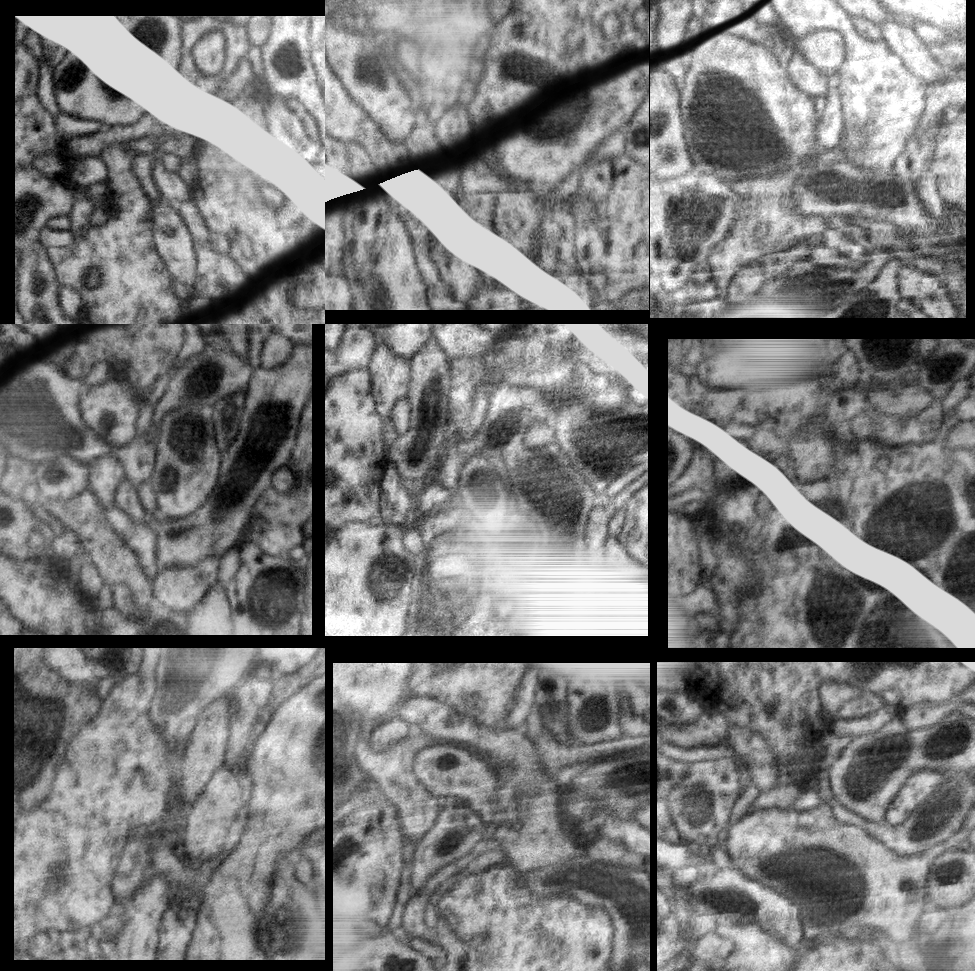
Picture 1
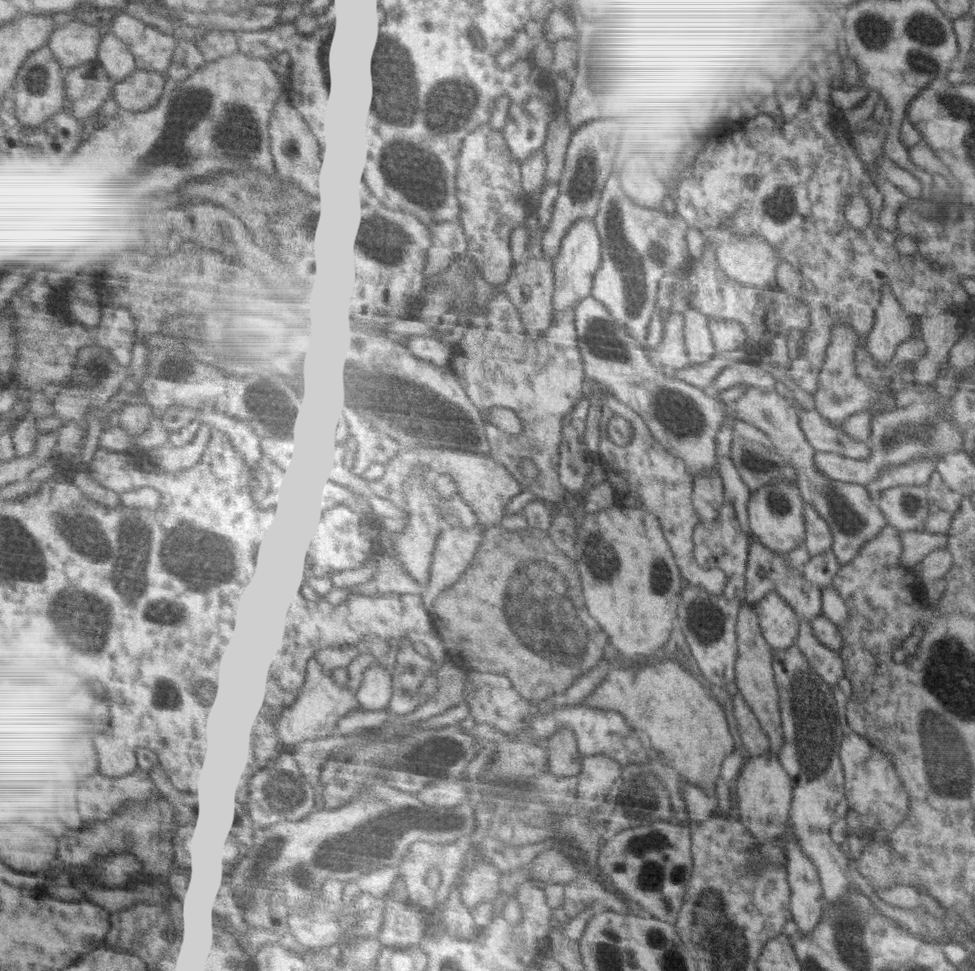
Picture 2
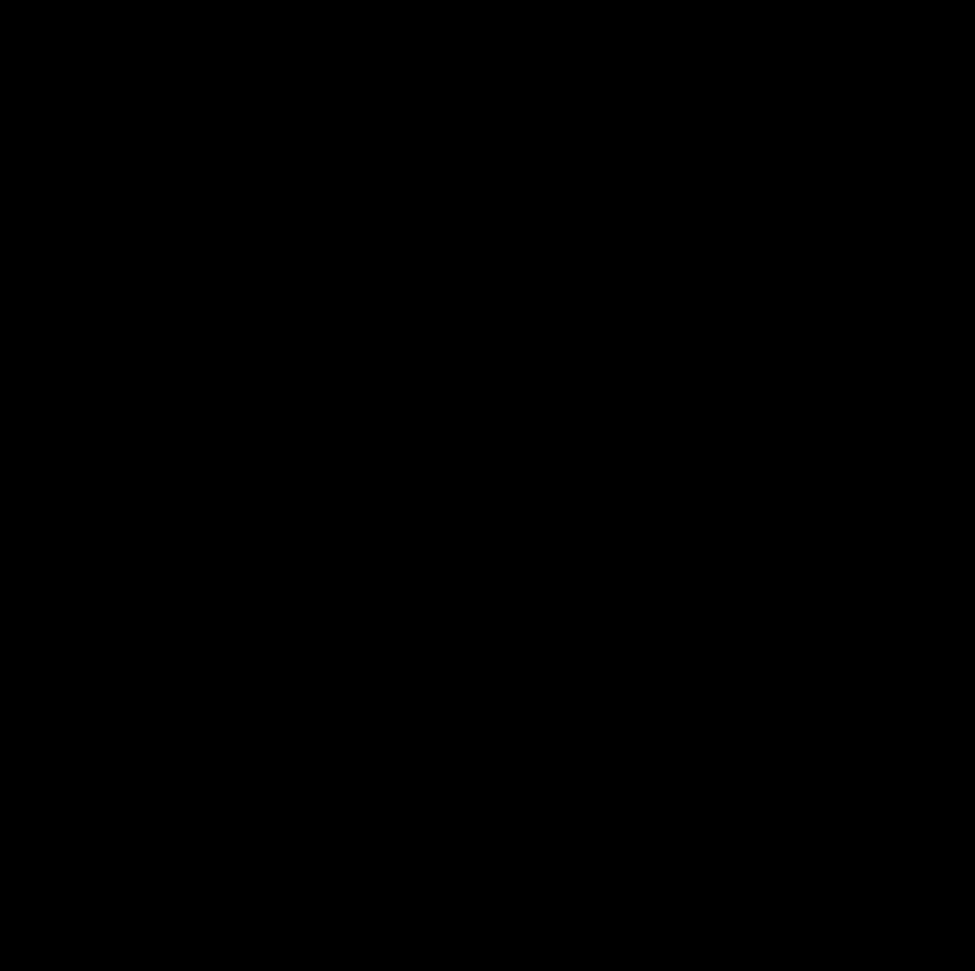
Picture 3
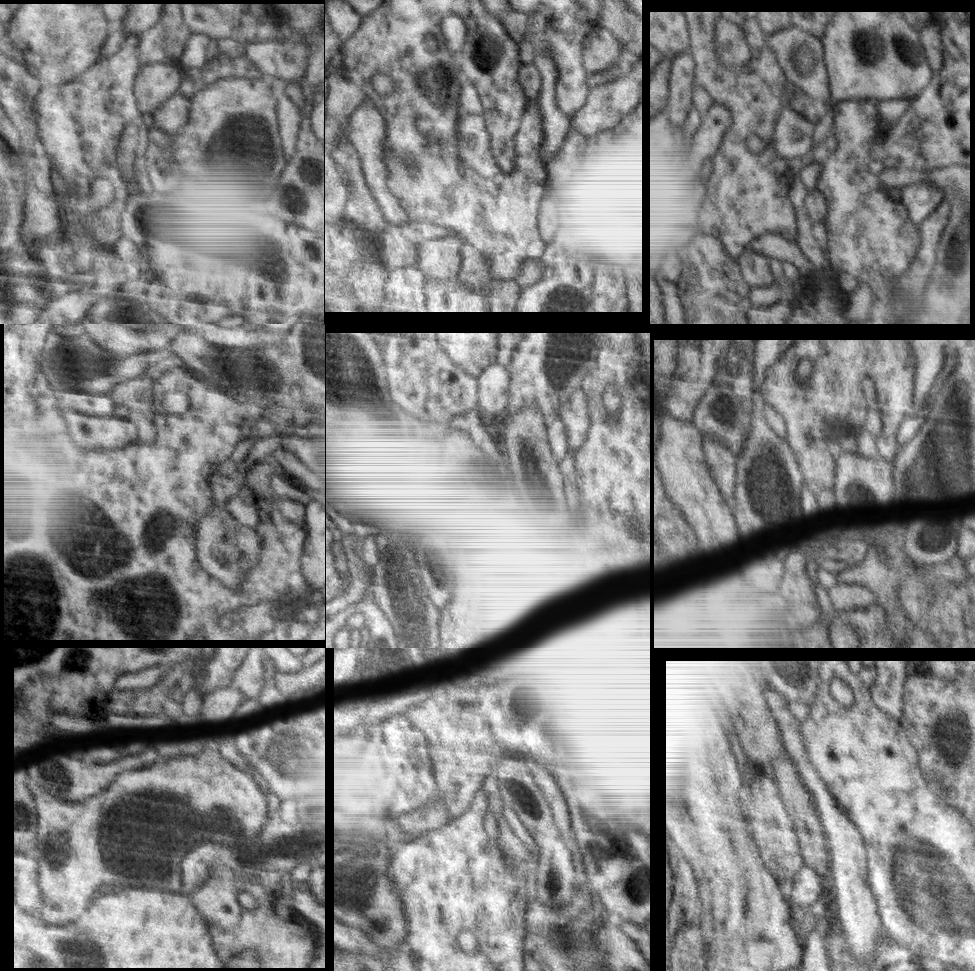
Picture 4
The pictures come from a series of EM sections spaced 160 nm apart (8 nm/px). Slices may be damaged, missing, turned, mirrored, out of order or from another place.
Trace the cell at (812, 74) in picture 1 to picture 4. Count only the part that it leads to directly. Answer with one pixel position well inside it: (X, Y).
(174, 116)

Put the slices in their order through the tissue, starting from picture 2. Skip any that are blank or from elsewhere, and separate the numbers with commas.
2, 1, 4

